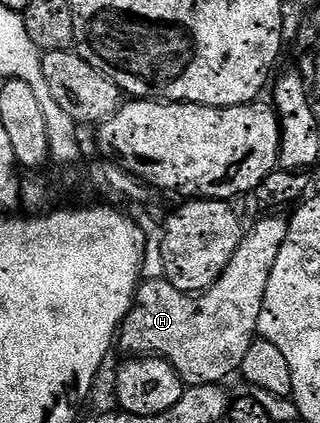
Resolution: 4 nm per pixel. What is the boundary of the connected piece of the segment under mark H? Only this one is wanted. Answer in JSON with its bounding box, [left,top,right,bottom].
[118,213,288,387]

